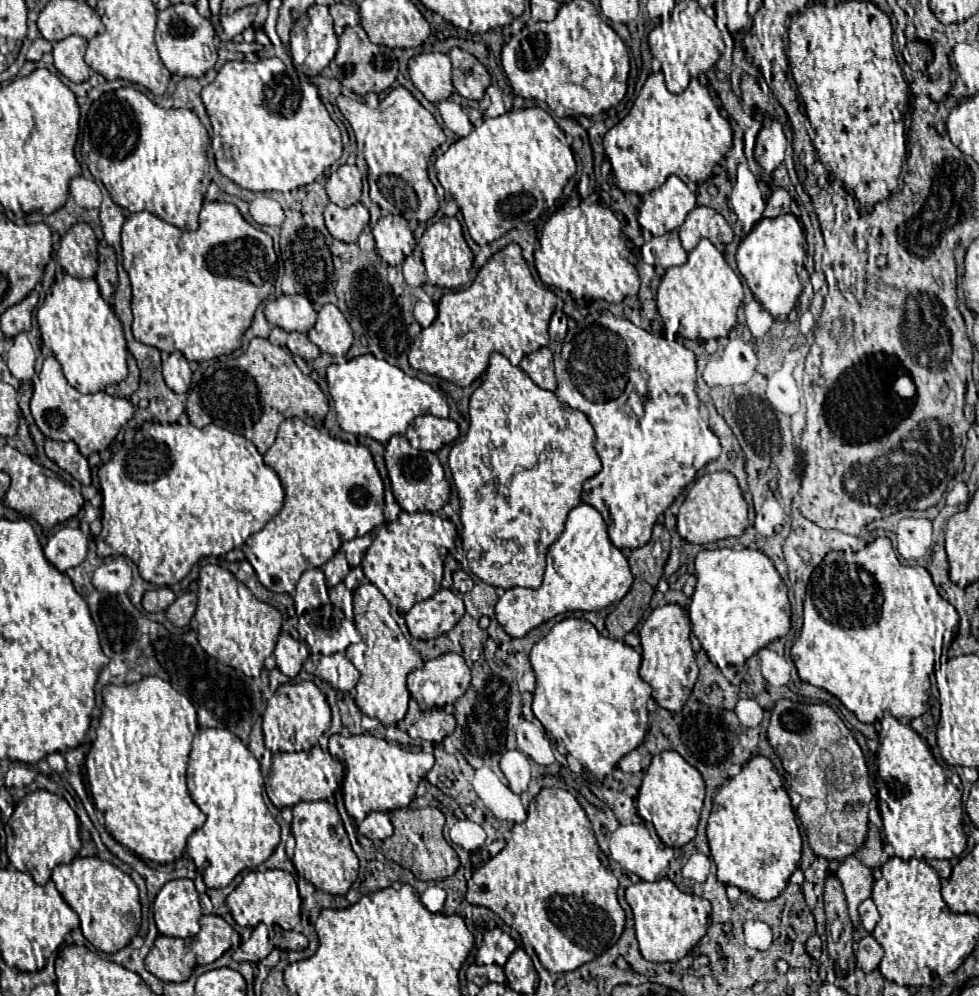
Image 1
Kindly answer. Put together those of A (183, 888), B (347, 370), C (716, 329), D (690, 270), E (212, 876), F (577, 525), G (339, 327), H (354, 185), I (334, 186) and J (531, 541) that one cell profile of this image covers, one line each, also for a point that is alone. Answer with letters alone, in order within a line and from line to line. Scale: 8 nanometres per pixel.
A
B
C D
E
F
G
H I
J

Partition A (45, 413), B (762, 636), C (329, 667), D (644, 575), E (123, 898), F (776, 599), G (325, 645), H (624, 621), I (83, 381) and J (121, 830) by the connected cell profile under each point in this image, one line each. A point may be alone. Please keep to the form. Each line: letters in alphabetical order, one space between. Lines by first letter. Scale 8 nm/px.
A
B F
C
D H
E
G
I
J

